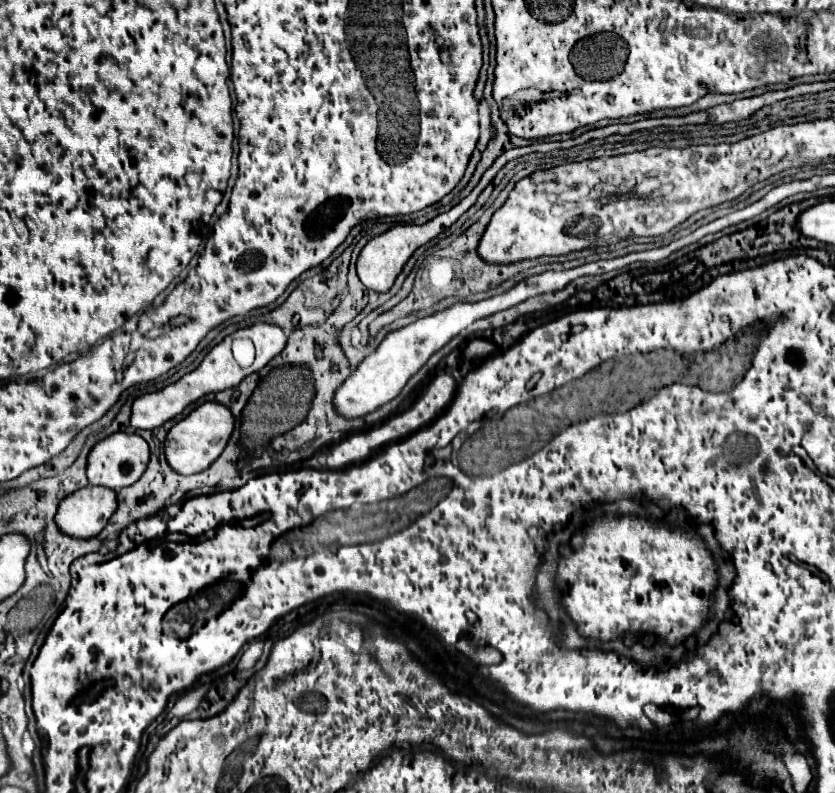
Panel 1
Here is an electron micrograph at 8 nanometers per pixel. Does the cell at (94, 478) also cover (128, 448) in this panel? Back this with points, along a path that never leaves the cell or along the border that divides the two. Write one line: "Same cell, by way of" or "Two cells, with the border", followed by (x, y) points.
Same cell, by way of (102, 452)

